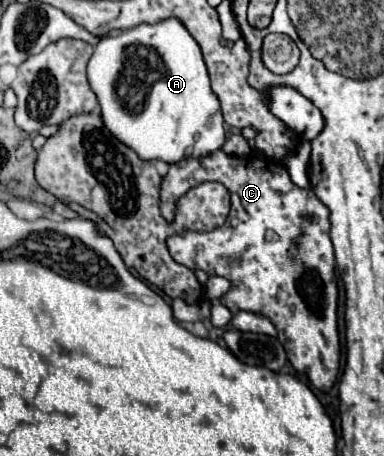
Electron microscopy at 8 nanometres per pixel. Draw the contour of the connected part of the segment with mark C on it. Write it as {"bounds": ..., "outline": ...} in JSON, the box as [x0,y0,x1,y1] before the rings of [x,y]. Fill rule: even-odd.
{"bounds":[161,149,341,393],"outline":[[[221,149],[199,157],[199,159],[183,159],[179,163],[169,165],[167,175],[161,181],[161,213],[171,219],[175,211],[175,201],[185,195],[191,187],[203,181],[223,183],[231,193],[231,211],[225,227],[219,227],[209,233],[181,233],[167,239],[167,247],[171,257],[189,267],[191,271],[203,269],[207,275],[221,275],[231,281],[231,289],[221,297],[221,303],[231,311],[253,311],[261,313],[279,331],[279,341],[289,353],[287,359],[295,371],[303,373],[309,383],[327,393],[339,373],[341,359],[341,343],[339,343],[339,325],[337,325],[337,303],[339,303],[339,287],[335,277],[335,253],[329,239],[329,213],[327,207],[315,197],[311,189],[301,189],[291,183],[287,169],[281,161],[261,159],[261,157],[231,157]],[[273,229],[279,235],[279,241],[265,241],[265,231]]]}

